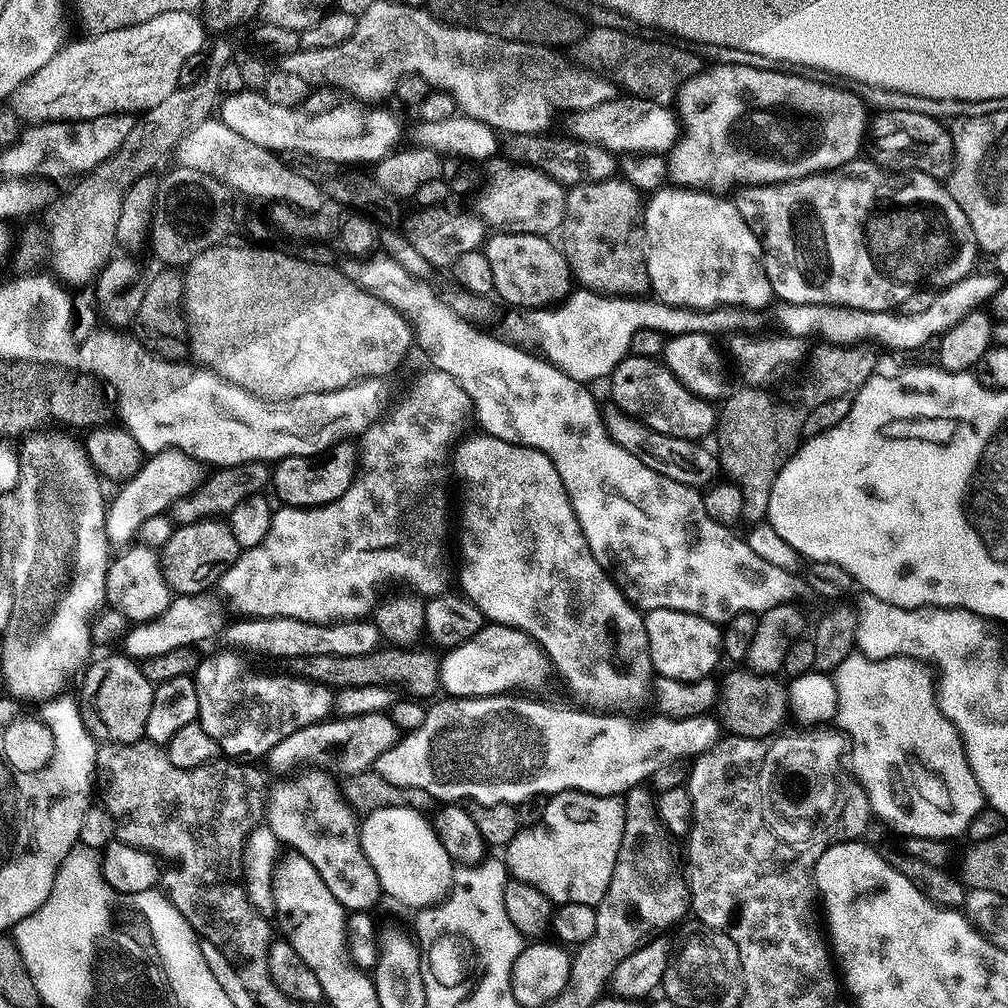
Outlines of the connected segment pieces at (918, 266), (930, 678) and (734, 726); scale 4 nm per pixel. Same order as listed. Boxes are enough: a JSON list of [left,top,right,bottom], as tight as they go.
[[734,158,978,312],[834,650,986,841],[718,671,790,738]]

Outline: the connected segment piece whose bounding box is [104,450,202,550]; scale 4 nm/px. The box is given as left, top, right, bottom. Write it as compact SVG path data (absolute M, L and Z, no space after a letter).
M169 450L149 455L135 474L119 485L120 493L107 505L105 537L113 549L120 550L137 539L142 522L146 518L165 515L172 504L190 493L200 484L202 465L184 452Z

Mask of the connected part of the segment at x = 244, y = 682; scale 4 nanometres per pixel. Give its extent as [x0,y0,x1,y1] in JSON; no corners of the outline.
[194,650,334,758]

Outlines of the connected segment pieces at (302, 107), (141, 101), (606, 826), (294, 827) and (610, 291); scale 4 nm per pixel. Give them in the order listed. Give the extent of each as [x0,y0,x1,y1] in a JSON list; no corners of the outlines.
[[218,86,378,166],[10,12,206,122],[502,792,625,906],[266,784,382,912],[562,178,649,297]]

